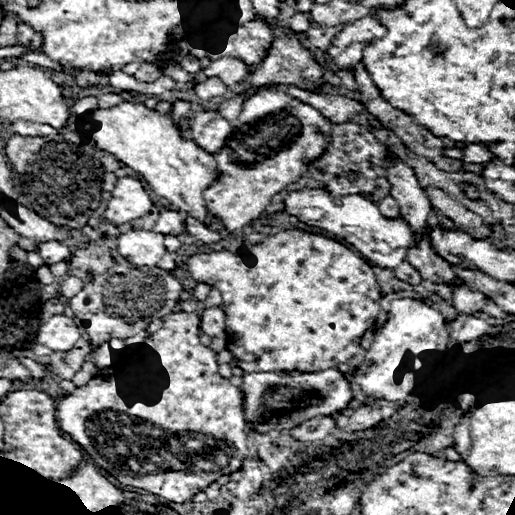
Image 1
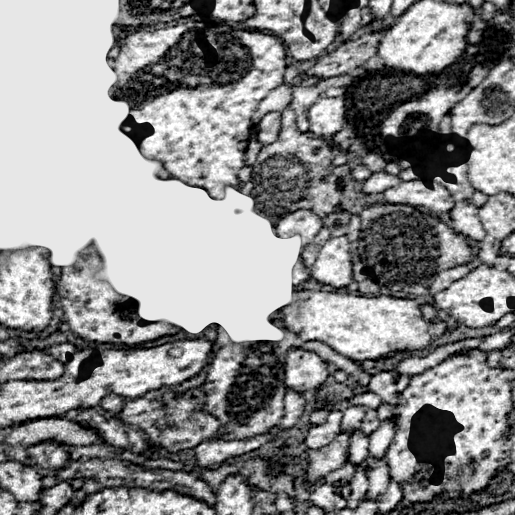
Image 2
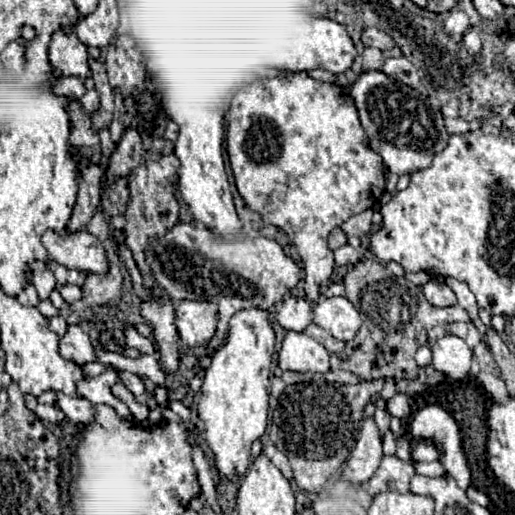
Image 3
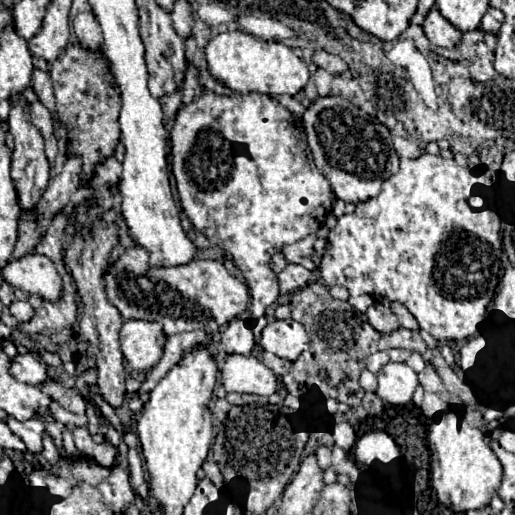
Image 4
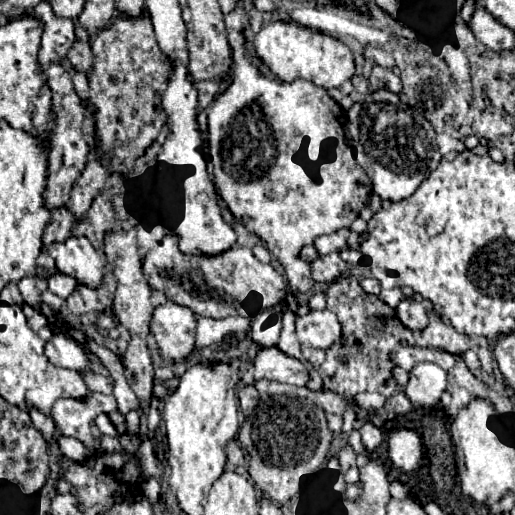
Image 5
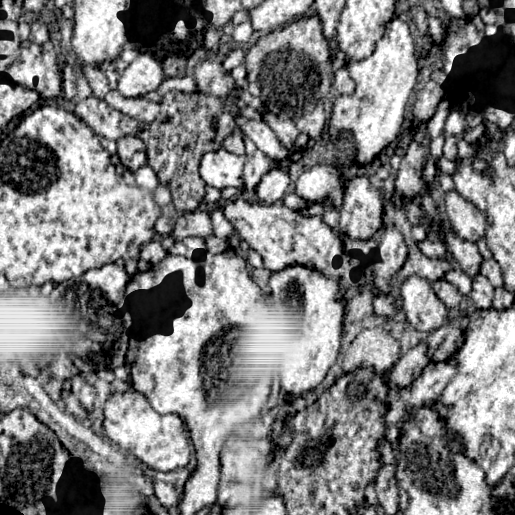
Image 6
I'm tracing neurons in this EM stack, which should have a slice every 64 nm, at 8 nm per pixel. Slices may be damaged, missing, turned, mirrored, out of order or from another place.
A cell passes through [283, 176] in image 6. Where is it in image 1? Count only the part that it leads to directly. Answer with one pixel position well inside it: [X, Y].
[168, 224]

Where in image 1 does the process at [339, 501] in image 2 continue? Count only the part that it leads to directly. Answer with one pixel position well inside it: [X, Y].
[266, 4]

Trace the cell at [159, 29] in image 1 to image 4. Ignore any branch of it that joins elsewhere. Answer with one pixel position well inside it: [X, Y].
[80, 503]

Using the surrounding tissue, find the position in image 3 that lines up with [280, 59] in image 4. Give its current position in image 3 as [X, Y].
[331, 39]

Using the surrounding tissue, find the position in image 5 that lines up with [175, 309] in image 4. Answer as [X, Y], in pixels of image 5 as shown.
[207, 293]

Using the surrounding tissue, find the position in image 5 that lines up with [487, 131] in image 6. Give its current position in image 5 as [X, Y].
[80, 451]

